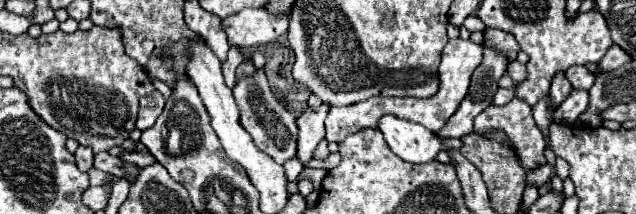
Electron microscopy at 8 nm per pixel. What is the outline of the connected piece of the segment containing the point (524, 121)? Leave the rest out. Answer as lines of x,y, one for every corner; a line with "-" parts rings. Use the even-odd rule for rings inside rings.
512,98
504,106
490,106
486,108
474,122
476,132
490,132
490,130
504,130
510,136
512,146
518,150
520,160
528,170
546,164
544,146
546,140
538,130
532,108
520,100

